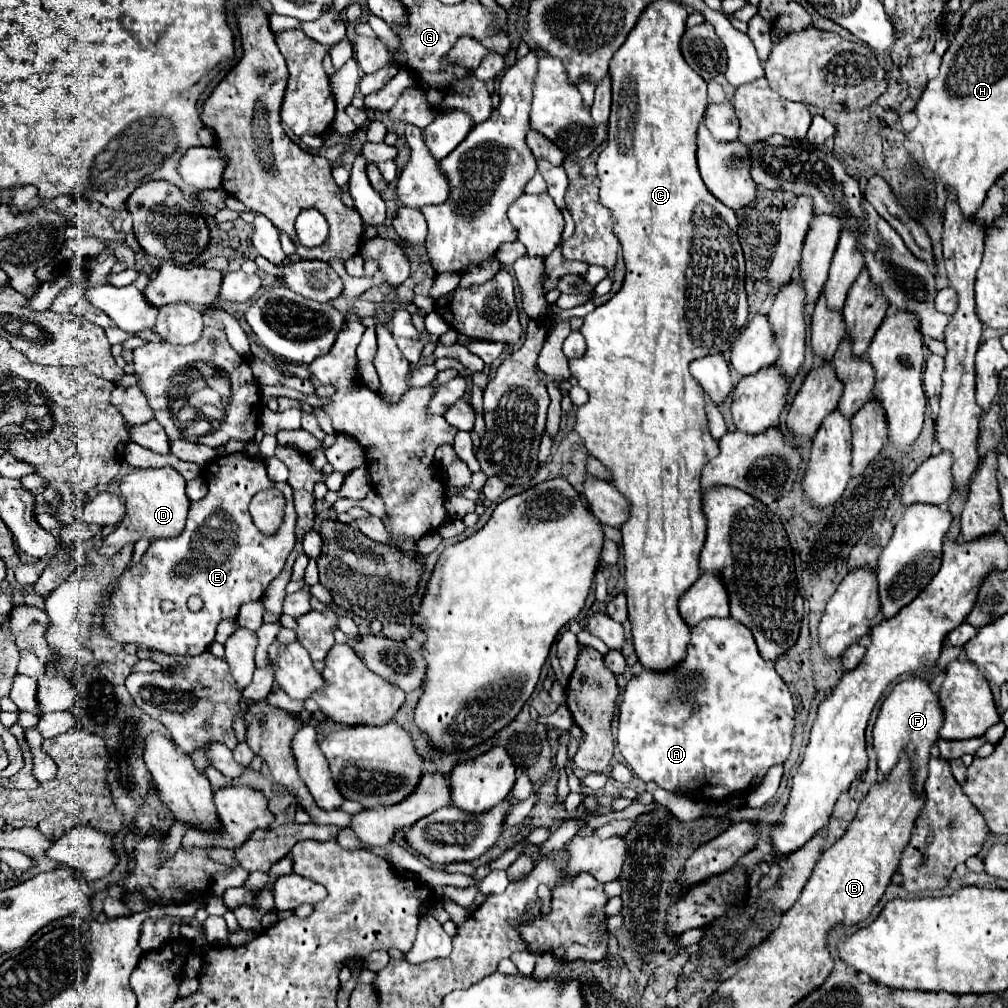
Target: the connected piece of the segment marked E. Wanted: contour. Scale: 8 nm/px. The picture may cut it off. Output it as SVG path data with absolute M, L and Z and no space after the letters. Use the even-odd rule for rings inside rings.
M242 452L214 458L204 468L204 480L208 482L208 494L202 500L190 504L188 522L186 522L184 532L176 538L152 542L146 554L142 556L140 564L134 570L124 572L124 576L120 578L110 610L106 614L106 630L116 642L148 646L164 654L200 656L214 642L218 622L224 618L236 618L242 604L260 600L268 584L282 572L284 562L296 544L296 538L294 538L296 510L294 510L294 500L292 500L292 488L288 484L272 482L266 474L266 464L262 458L246 456ZM264 488L278 488L286 498L284 524L274 536L264 536L254 526L248 514L248 504L252 496ZM190 596L198 596L202 600L202 610L198 612L188 610ZM164 600L170 600L174 604L170 612L162 610Z

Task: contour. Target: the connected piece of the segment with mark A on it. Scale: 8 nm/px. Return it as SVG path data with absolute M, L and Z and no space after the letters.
M732 616L728 618L720 618L720 620L702 620L696 628L692 628L692 638L688 644L688 656L684 662L680 662L680 666L668 670L668 672L652 672L652 670L642 670L642 674L638 678L632 678L624 690L624 700L620 706L620 720L618 720L618 748L620 754L624 756L628 768L642 778L644 782L656 782L660 784L664 790L676 792L676 794L692 794L692 796L704 796L710 800L724 800L726 796L734 794L734 792L746 792L752 786L758 786L762 782L762 778L766 776L768 768L774 764L784 764L784 760L790 754L790 744L794 738L794 702L792 702L792 694L788 690L788 686L784 684L784 680L778 676L778 672L774 670L774 664L768 664L756 648L754 636L752 632L738 620L734 620Z

